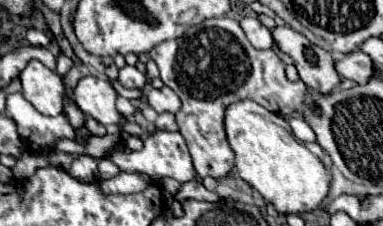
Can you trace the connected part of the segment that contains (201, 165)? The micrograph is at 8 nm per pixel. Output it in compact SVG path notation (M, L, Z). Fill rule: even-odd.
M206 19L200 25L190 27L184 35L160 43L148 55L156 61L164 85L168 85L182 101L176 123L200 177L210 175L220 179L228 175L234 165L234 153L224 133L224 111L230 103L252 99L276 115L290 115L302 107L306 85L302 81L292 83L286 79L284 63L272 49L254 49L236 19Z

